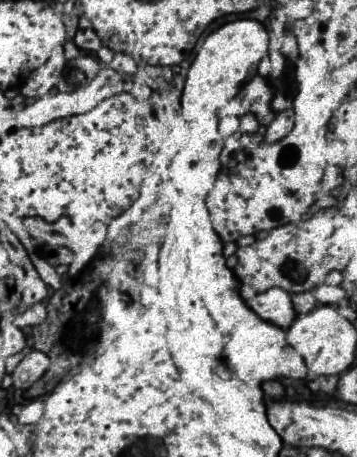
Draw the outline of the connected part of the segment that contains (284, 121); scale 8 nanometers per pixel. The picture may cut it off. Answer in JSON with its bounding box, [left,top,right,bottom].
[265,109,293,143]

